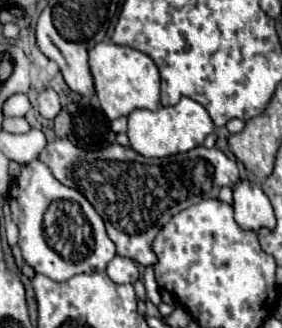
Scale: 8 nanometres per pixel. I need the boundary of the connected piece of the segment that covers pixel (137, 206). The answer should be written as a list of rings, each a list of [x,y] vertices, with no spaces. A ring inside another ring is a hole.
[[[54,139],[48,141],[38,159],[52,169],[60,183],[76,191],[82,189],[82,195],[104,219],[108,237],[114,241],[118,255],[144,267],[154,267],[156,253],[152,251],[152,243],[160,227],[164,227],[172,215],[202,201],[204,195],[218,197],[218,153],[222,151],[216,147],[196,147],[188,153],[148,159],[132,151],[132,147],[118,143],[88,151],[68,139]]]

